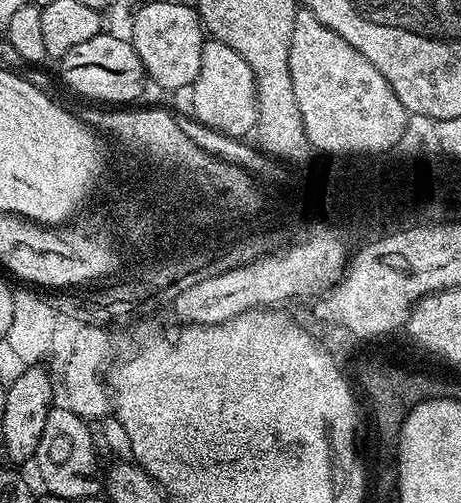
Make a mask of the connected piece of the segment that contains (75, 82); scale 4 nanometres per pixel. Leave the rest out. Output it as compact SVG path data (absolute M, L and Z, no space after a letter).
M100 31L93 39L73 47L58 62L59 77L75 93L92 97L99 103L135 103L143 93L145 74L141 59L135 54L130 40L114 37L108 31Z

